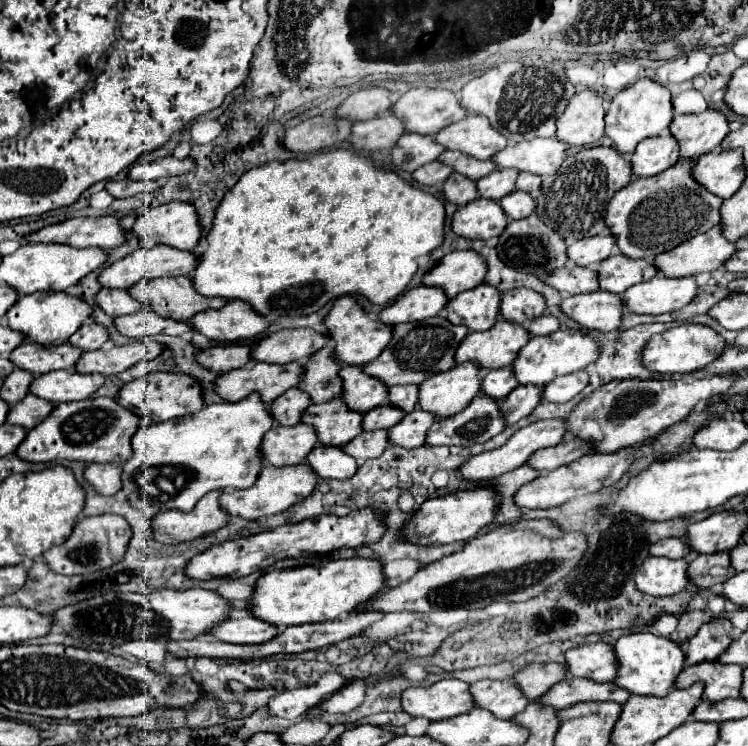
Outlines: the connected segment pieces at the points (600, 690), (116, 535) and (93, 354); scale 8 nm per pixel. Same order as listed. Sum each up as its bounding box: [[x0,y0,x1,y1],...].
[[540,677,632,709],[44,515,132,575],[76,339,166,375]]

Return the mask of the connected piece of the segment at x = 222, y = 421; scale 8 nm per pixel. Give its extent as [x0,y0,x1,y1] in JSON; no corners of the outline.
[122,393,274,511]

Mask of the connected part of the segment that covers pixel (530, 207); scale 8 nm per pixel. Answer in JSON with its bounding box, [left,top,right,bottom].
[502,191,536,219]

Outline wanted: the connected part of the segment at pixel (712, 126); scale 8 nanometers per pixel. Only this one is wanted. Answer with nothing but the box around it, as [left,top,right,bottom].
[670,109,730,157]

